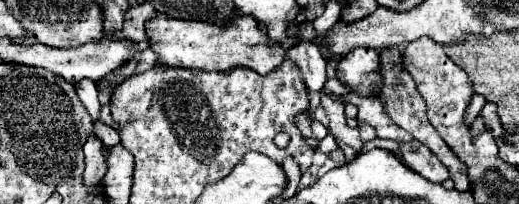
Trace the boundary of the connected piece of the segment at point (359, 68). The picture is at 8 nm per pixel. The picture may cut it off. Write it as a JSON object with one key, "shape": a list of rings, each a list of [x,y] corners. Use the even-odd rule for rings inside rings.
{"shape":[[[358,47],[338,61],[336,79],[352,89],[352,93],[368,97],[382,87],[382,75],[378,73],[378,51]]]}

